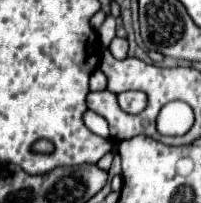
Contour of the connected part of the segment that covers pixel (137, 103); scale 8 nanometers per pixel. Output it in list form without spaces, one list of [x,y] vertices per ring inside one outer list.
[[[124,91],[124,93],[118,93],[118,105],[126,111],[126,113],[140,113],[148,103],[148,97],[146,93],[142,91]]]

